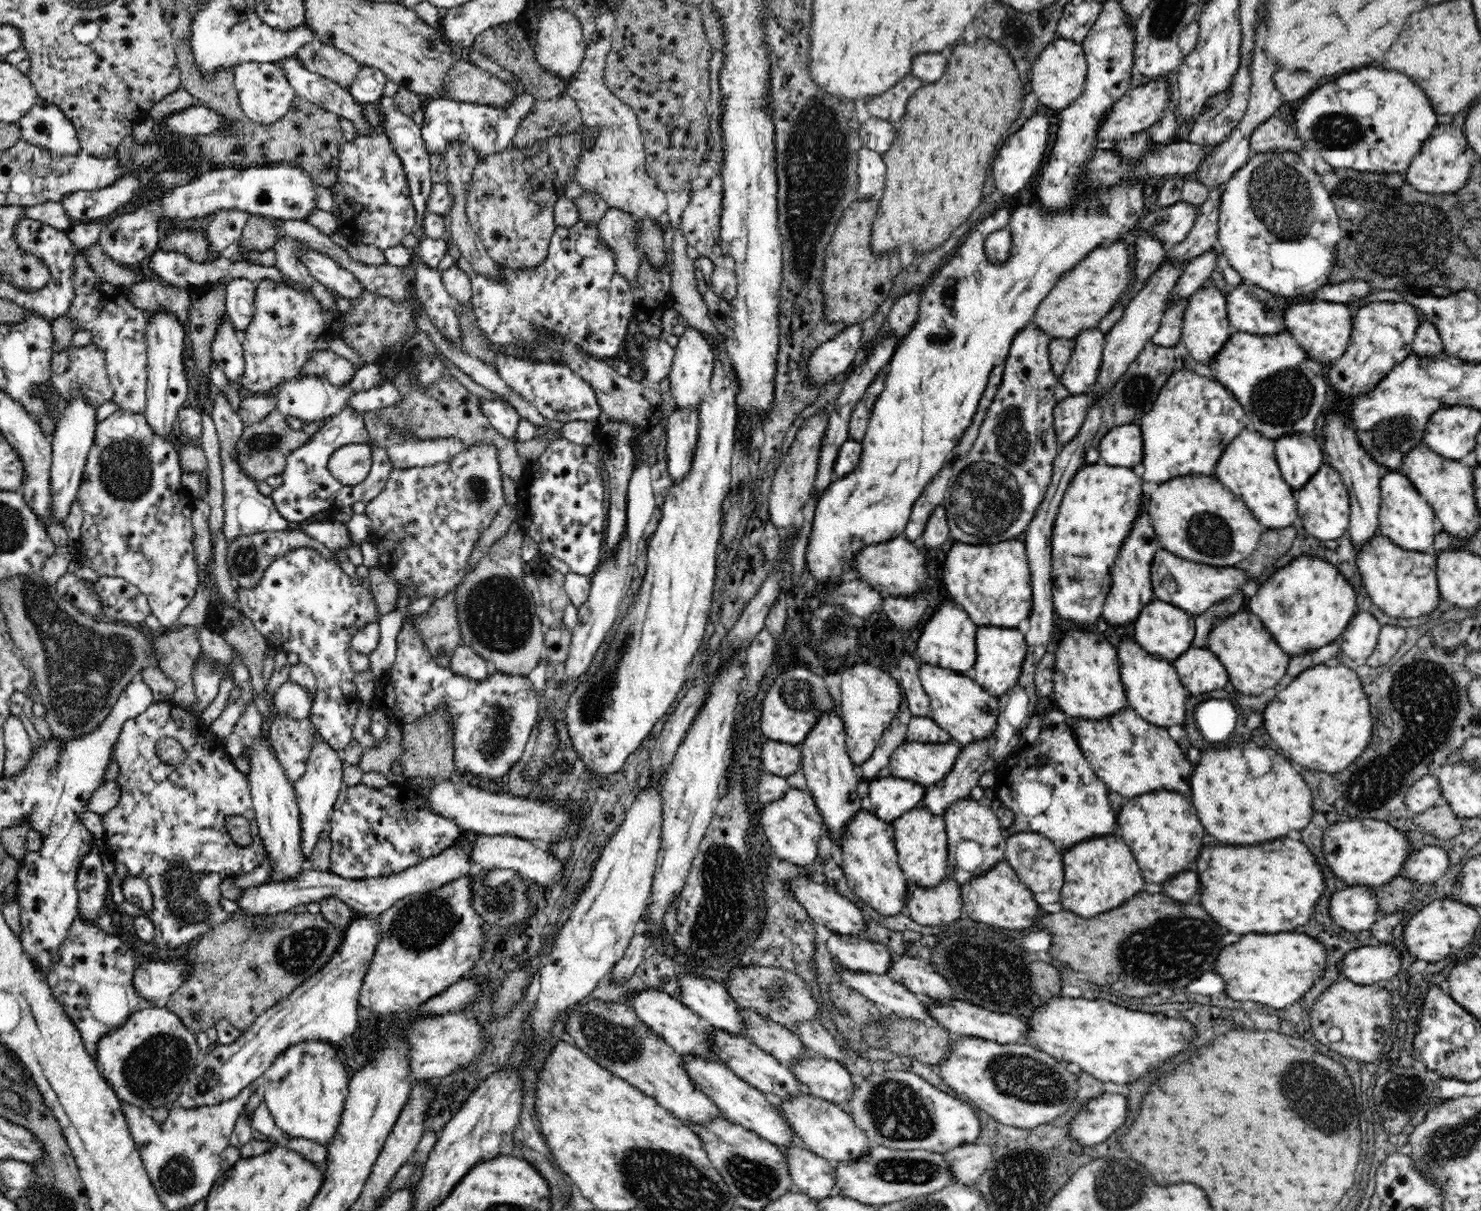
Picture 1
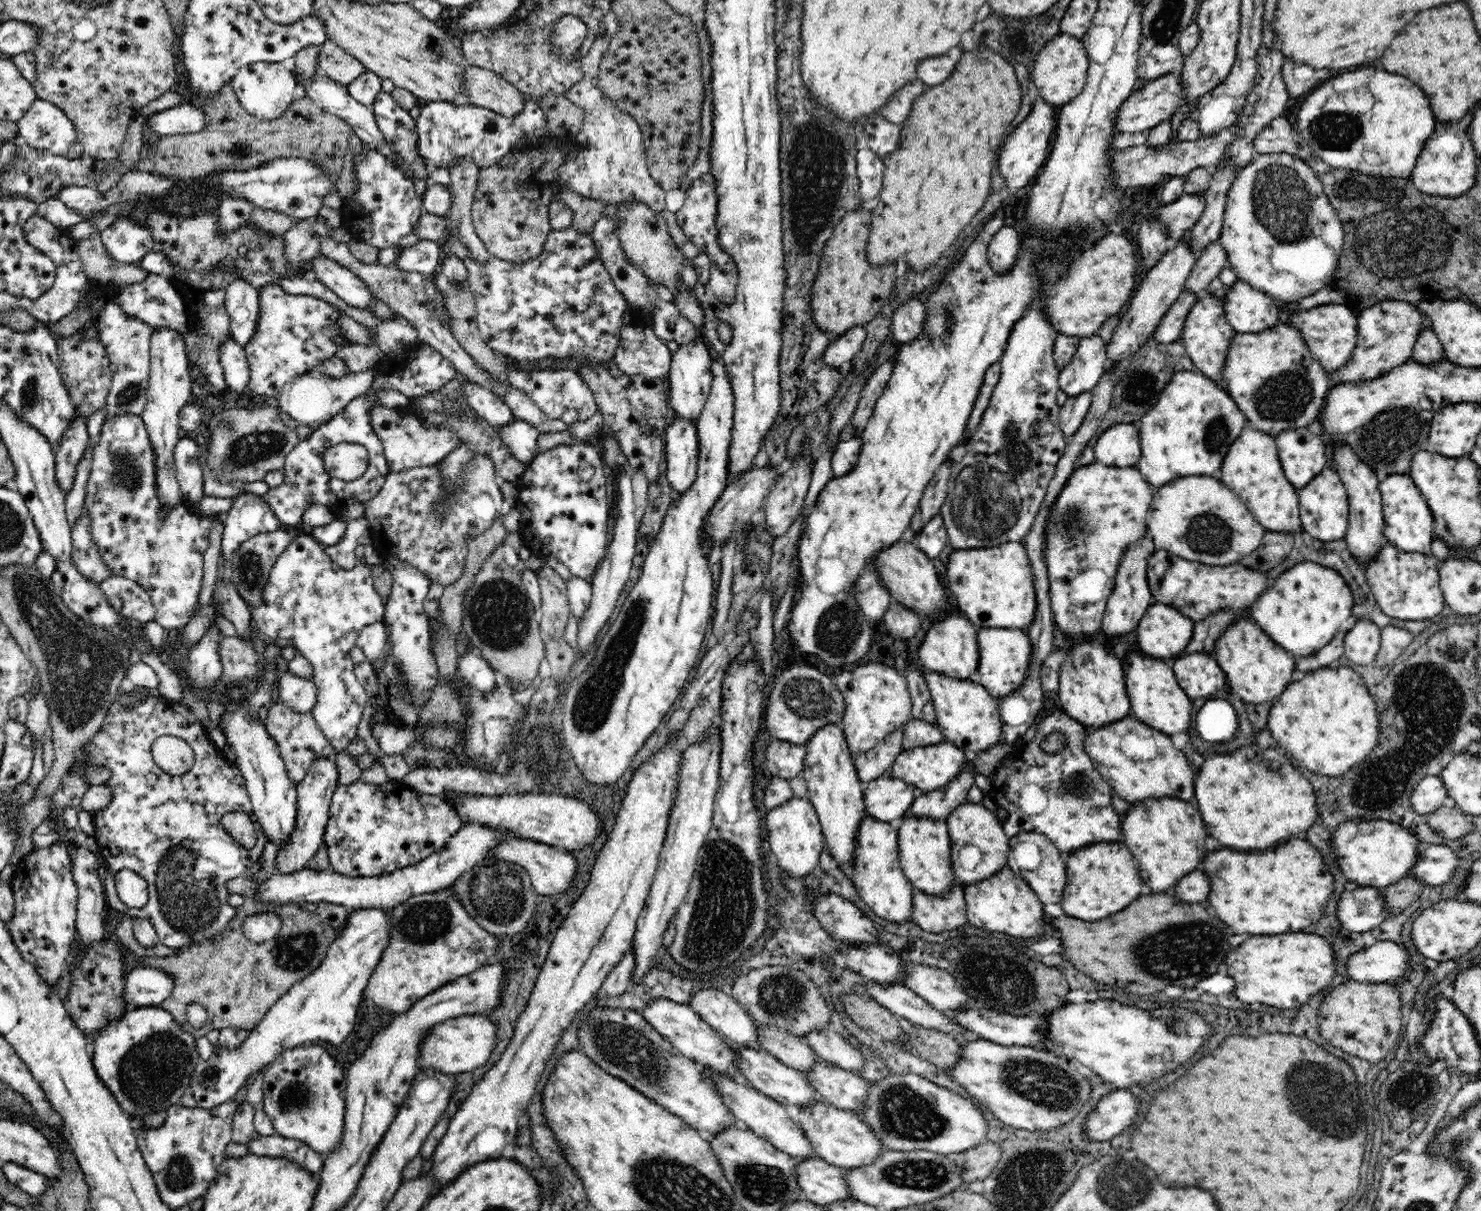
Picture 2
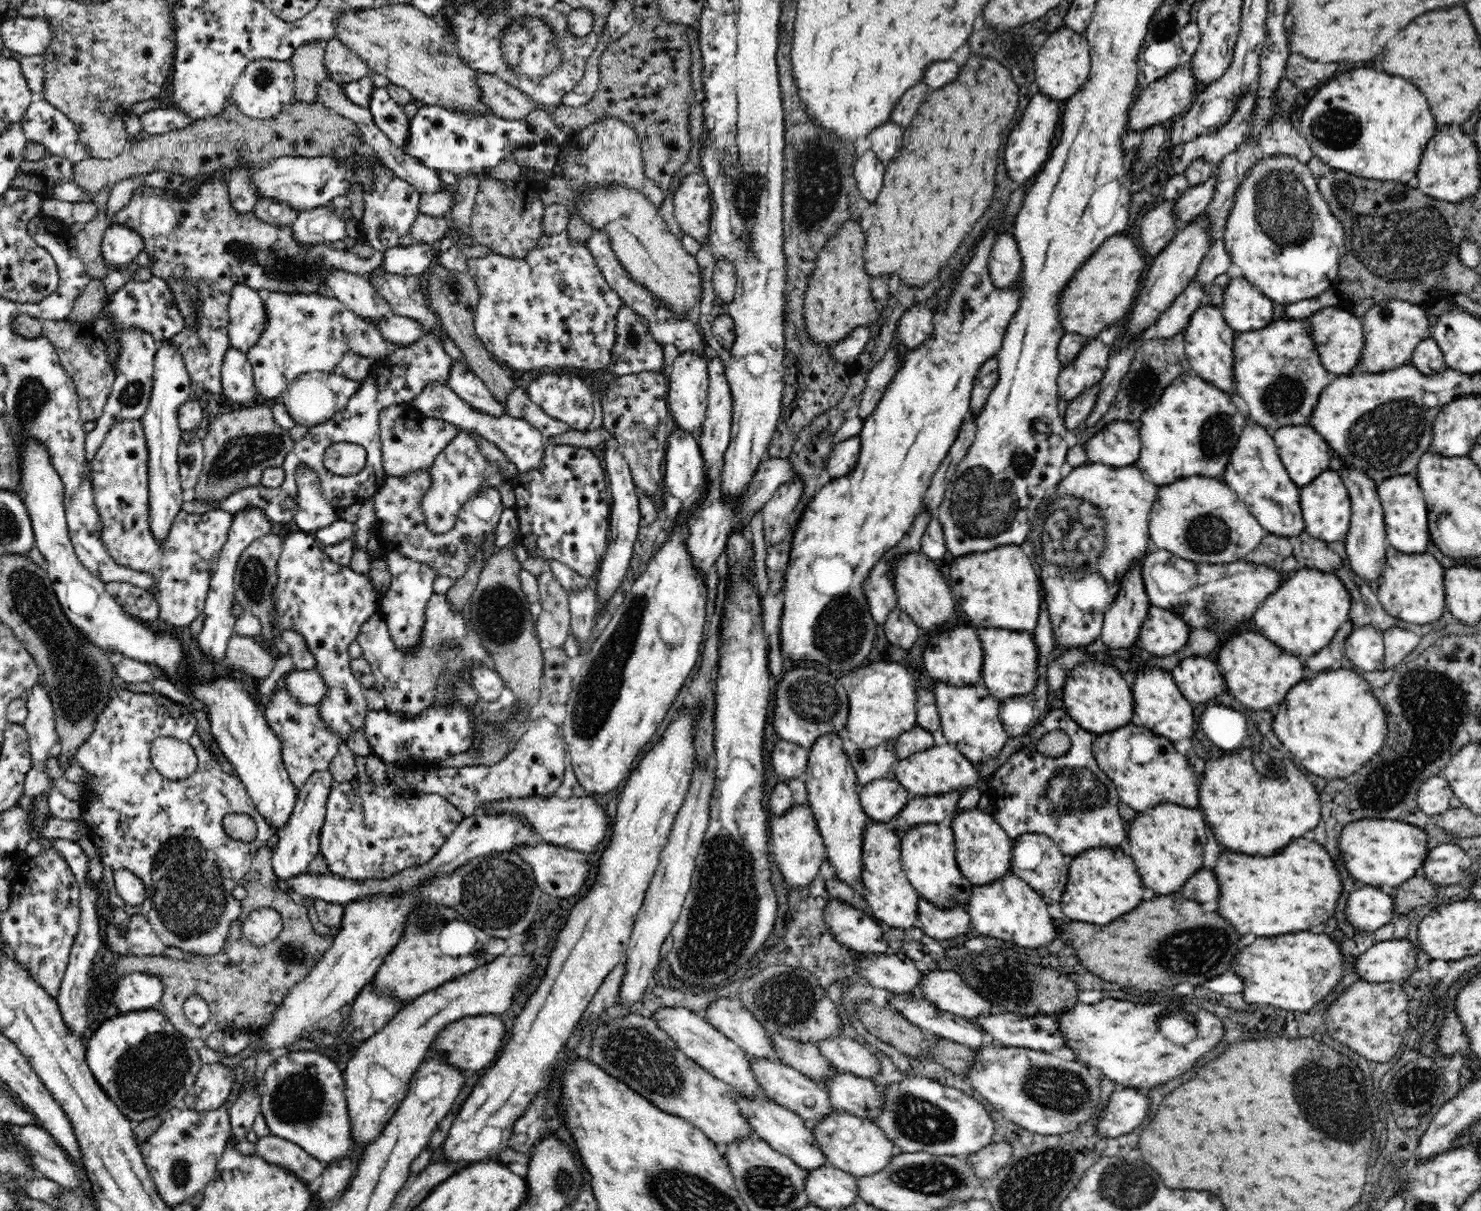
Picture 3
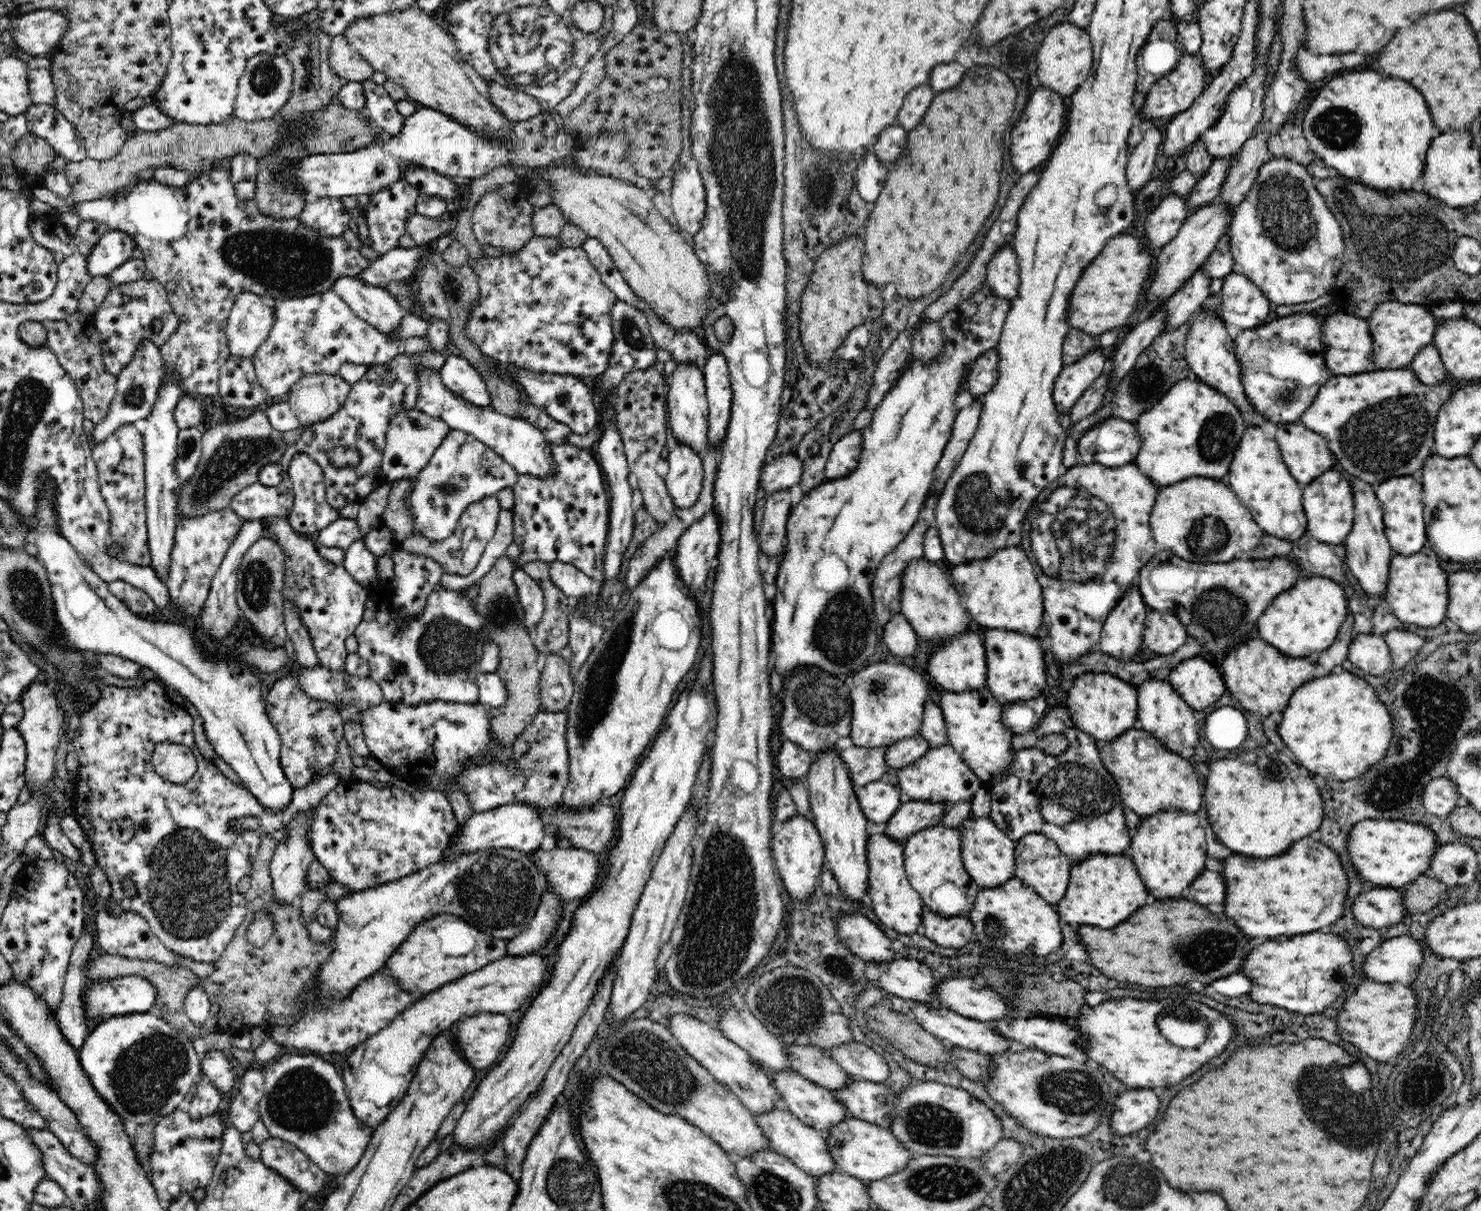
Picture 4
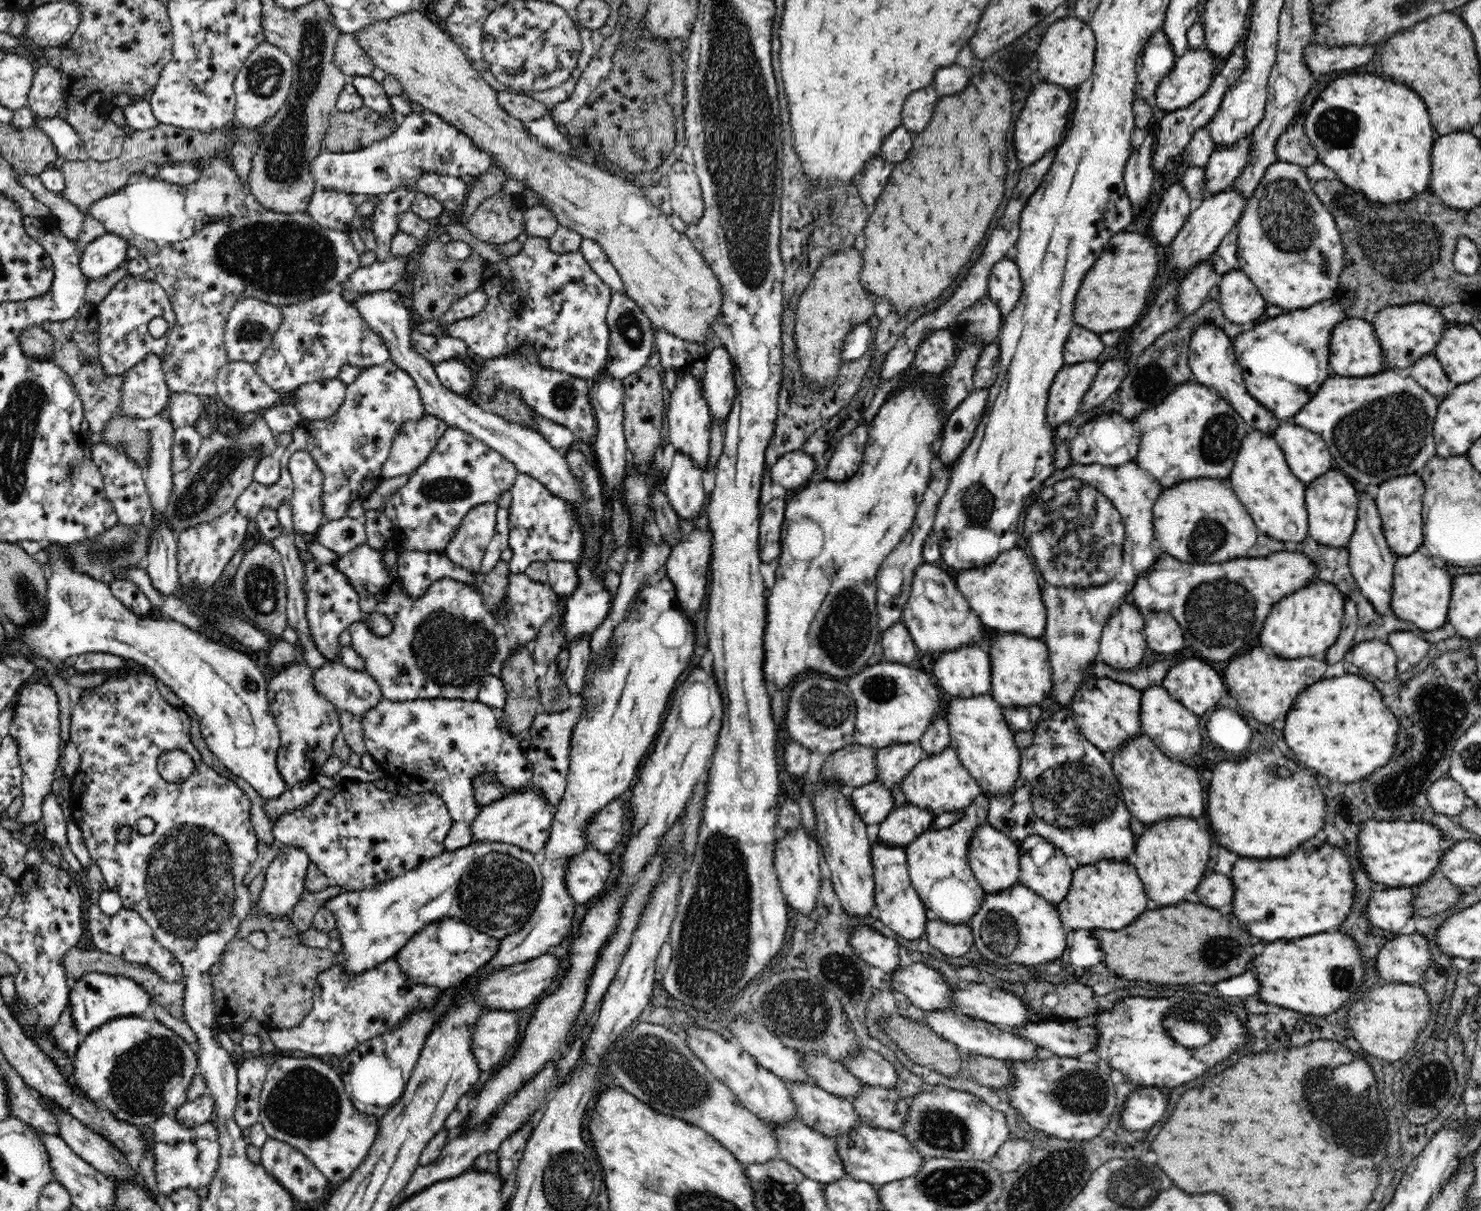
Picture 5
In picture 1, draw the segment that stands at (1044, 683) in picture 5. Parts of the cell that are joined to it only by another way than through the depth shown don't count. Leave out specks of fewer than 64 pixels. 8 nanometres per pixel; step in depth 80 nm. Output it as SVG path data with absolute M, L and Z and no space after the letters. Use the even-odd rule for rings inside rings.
M980 626L976 631L976 662L974 662L974 680L993 697L1003 699L1003 696L1020 678L1022 662L1026 656L1025 636L1017 628L1002 628L998 626Z

